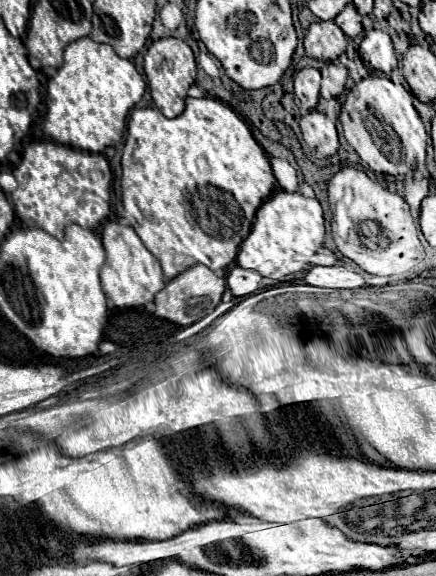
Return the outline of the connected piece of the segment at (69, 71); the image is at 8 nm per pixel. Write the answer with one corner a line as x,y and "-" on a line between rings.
90,37
78,39
66,47
64,65
48,81
48,93
46,93
48,115
44,121
44,133
62,145
102,153
106,147
112,147
122,139
126,129
126,117
130,109
142,99
144,89
146,83
138,73
138,69
134,67
134,63
118,57
116,51
106,43
94,43

